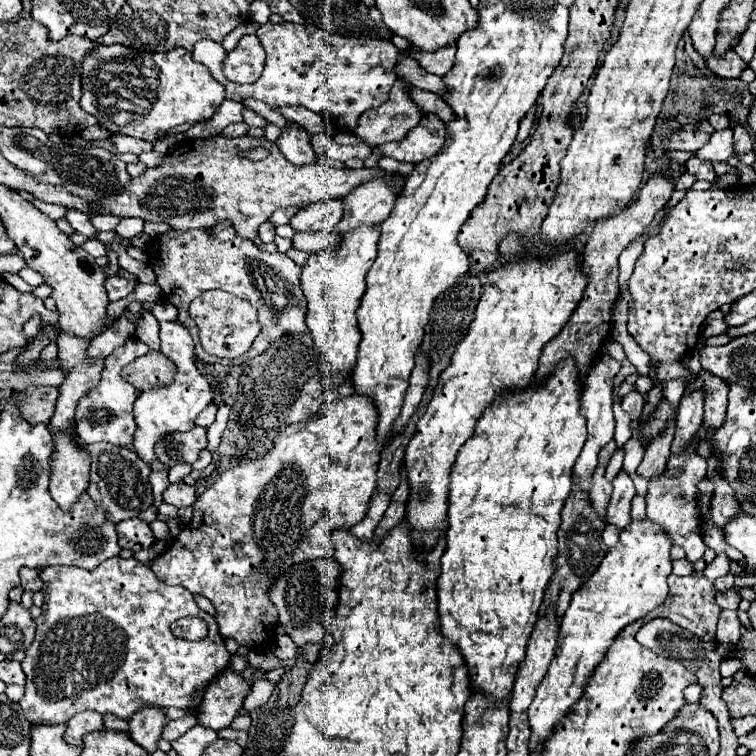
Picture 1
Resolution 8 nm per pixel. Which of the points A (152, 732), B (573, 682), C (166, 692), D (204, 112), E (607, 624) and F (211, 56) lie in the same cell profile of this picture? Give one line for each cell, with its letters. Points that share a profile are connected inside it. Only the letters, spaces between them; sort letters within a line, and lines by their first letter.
A
B E
C
D
F

